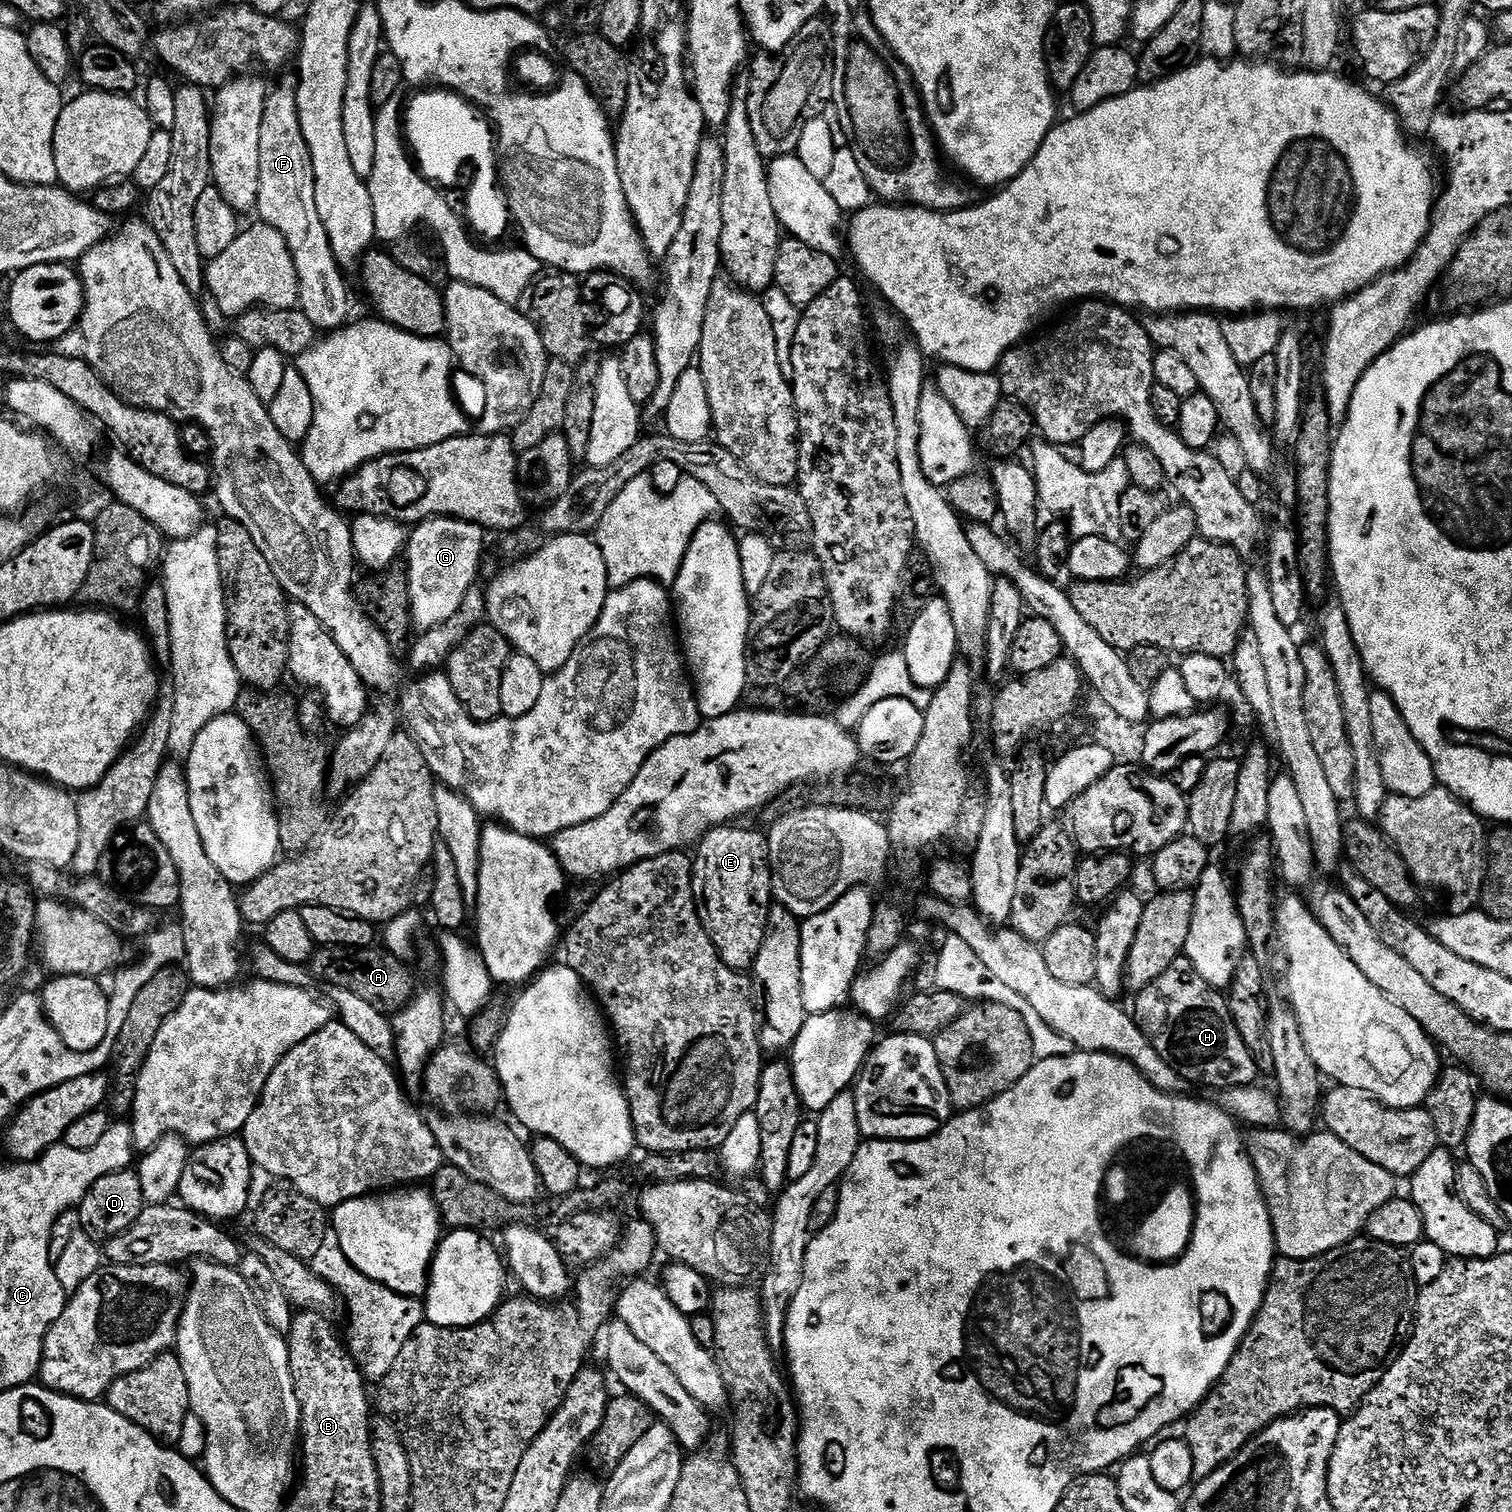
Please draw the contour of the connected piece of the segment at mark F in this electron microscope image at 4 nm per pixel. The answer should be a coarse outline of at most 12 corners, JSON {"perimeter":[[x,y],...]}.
{"perimeter":[[295,75],[268,93],[259,219],[290,246],[300,311],[349,323],[345,269],[314,202]]}

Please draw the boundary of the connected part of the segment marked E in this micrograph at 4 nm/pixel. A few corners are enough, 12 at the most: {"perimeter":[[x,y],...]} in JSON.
{"perimeter":[[711,828],[695,845],[704,936],[748,970],[772,909],[762,831]]}

